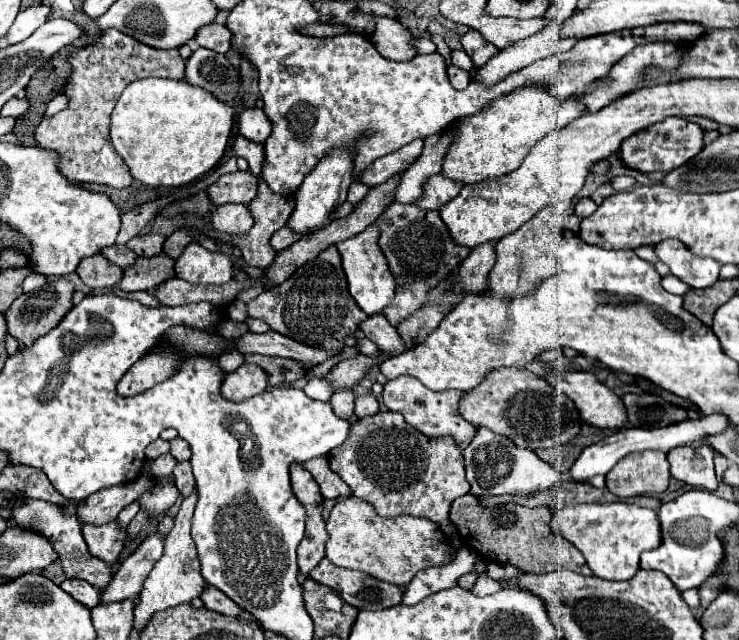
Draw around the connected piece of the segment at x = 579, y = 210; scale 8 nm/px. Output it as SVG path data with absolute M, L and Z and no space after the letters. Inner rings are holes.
M582 197L578 203L576 203L576 207L574 207L574 213L578 215L578 217L588 217L590 213L594 213L596 211L596 203L590 199L590 197Z

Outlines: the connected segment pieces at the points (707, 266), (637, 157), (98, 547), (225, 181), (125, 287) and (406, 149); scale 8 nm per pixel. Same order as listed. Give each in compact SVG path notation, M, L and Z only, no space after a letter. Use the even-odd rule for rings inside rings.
M666 239L654 245L656 257L670 267L670 273L692 287L710 287L716 283L720 265L708 257L692 255L678 239Z
M669 117L656 125L650 125L630 139L626 139L620 147L620 157L630 169L638 169L640 173L654 173L654 171L672 171L684 165L688 159L698 155L704 147L704 131L687 119Z
M110 521L106 525L82 525L84 541L92 553L100 561L106 561L112 569L120 563L122 545L126 545L126 529L118 525L118 521Z
M236 171L222 175L216 183L212 183L206 193L210 201L220 207L226 203L250 203L256 197L258 177L254 177L248 171Z
M166 253L154 257L138 257L134 265L124 269L120 281L122 291L152 291L160 283L174 277L174 259Z
M416 139L414 143L408 143L402 149L398 149L394 153L390 153L390 155L384 155L384 157L376 159L362 173L360 181L366 183L368 187L376 187L376 185L386 183L390 177L402 173L408 165L412 165L422 155L422 149L424 149L424 139Z

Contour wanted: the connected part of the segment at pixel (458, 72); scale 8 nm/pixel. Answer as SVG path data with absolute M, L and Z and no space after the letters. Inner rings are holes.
M456 65L448 67L448 79L450 79L450 83L452 83L454 89L466 89L466 85L472 81L470 73L464 71L464 69L460 69L460 67L456 67Z

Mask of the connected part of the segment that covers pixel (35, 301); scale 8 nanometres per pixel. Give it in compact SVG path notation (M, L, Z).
M60 277L56 281L52 279L40 291L34 291L30 295L22 293L4 313L8 321L8 333L20 341L20 347L32 345L36 337L54 329L54 325L58 325L58 321L72 309L72 295L74 295L74 283L66 277Z

